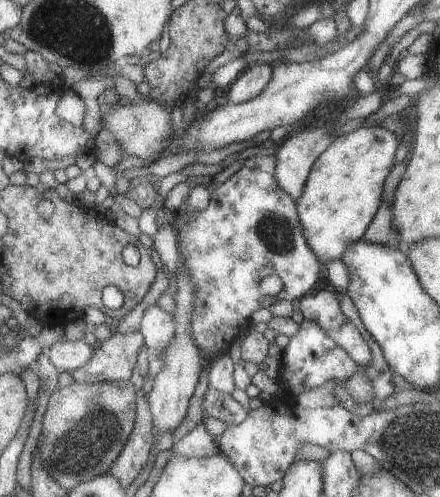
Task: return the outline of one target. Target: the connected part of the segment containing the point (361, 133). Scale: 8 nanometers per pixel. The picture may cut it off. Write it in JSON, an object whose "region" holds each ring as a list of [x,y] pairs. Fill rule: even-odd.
{"region":[[[362,125],[335,136],[311,165],[303,193],[294,202],[303,237],[322,267],[331,259],[339,259],[349,243],[362,239],[379,207],[398,142],[398,137],[385,128]]]}

